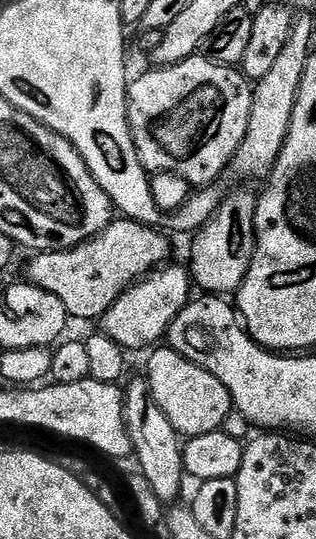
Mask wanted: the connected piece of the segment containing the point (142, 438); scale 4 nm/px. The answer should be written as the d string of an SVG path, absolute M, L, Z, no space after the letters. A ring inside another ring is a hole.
M144 377L131 378L123 386L125 396L123 420L127 428L127 436L133 445L132 457L137 458L136 469L147 478L152 492L162 504L176 503L180 499L177 497L181 494L181 485L187 482L183 464L182 435L177 433L171 420L163 416L163 408L155 404L148 381Z

